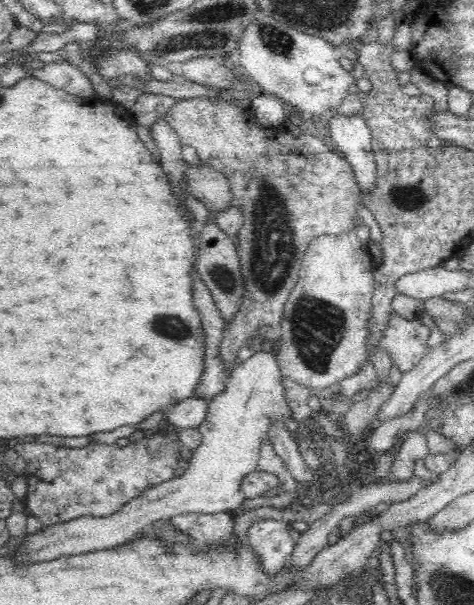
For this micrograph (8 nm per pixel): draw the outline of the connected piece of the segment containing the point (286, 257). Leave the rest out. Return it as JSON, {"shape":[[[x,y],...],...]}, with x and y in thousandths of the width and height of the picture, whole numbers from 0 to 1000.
{"shape":[[[407,162],[380,165],[380,169],[373,169],[346,193],[352,197],[352,203],[373,218],[384,236],[414,248],[428,273],[458,279],[479,293],[487,319],[492,319],[489,340],[500,340],[511,349],[511,370],[500,392],[508,453],[513,455],[513,461],[517,461],[517,486],[504,516],[500,516],[496,526],[475,539],[464,572],[468,597],[477,605],[487,607],[489,612],[492,605],[500,602],[504,577],[517,572],[521,559],[538,555],[538,549],[542,549],[546,539],[589,536],[589,532],[593,532],[601,499],[605,499],[612,483],[620,478],[622,469],[627,469],[643,415],[652,410],[654,400],[660,400],[660,393],[669,393],[681,387],[724,387],[724,383],[736,383],[736,380],[749,382],[753,379],[749,375],[749,364],[762,364],[757,354],[753,354],[753,345],[762,334],[757,306],[753,306],[753,296],[749,296],[749,289],[745,289],[745,279],[741,279],[736,266],[732,266],[726,256],[722,260],[719,256],[711,256],[711,250],[698,248],[692,235],[677,225],[635,221],[631,226],[620,228],[608,220],[605,212],[601,212],[597,205],[589,208],[551,208],[549,203],[540,200],[532,179],[504,182],[496,175],[483,172],[483,169],[447,169],[447,165],[437,165],[437,162]]]}

